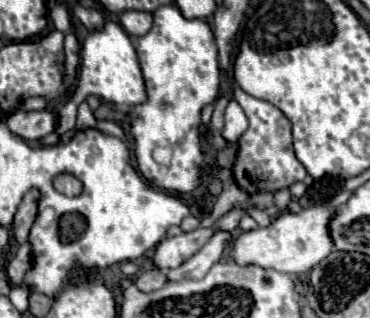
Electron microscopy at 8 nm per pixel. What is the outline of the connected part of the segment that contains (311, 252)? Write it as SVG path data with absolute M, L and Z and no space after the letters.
M326 205L308 207L300 213L282 213L268 227L240 233L232 243L232 261L238 265L260 265L280 273L308 273L336 249L330 239L330 219L334 219L334 209Z

